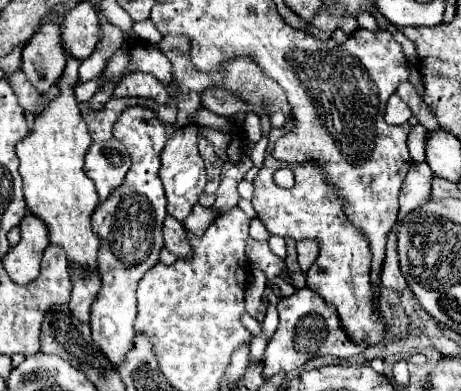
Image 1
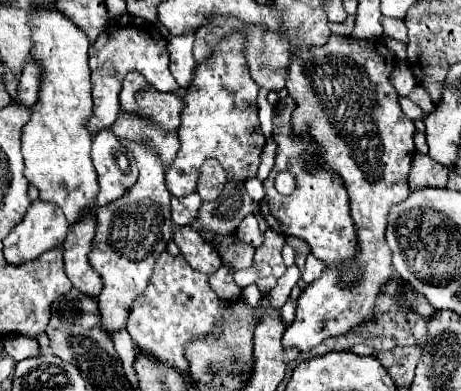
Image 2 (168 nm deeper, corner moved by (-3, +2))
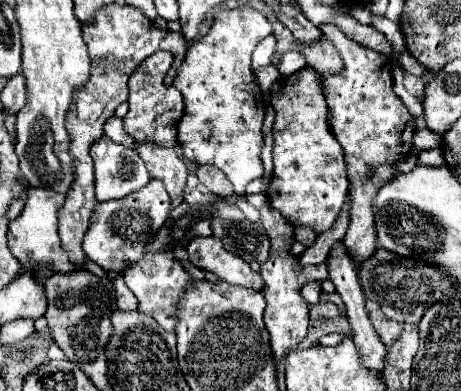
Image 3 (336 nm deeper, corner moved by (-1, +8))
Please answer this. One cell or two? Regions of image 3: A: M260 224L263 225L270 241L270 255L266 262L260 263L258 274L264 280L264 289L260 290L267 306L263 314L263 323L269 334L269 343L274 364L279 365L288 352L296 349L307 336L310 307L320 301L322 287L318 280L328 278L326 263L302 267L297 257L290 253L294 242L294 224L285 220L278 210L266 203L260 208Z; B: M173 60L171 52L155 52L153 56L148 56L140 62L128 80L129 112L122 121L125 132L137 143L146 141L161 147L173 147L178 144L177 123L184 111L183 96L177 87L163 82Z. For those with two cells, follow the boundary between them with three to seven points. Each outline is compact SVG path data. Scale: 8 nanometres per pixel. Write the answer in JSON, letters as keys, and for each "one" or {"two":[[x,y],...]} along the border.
{"A":{"two":[[317,281],[308,281],[299,290],[300,296],[310,306]]},"B":"one"}

